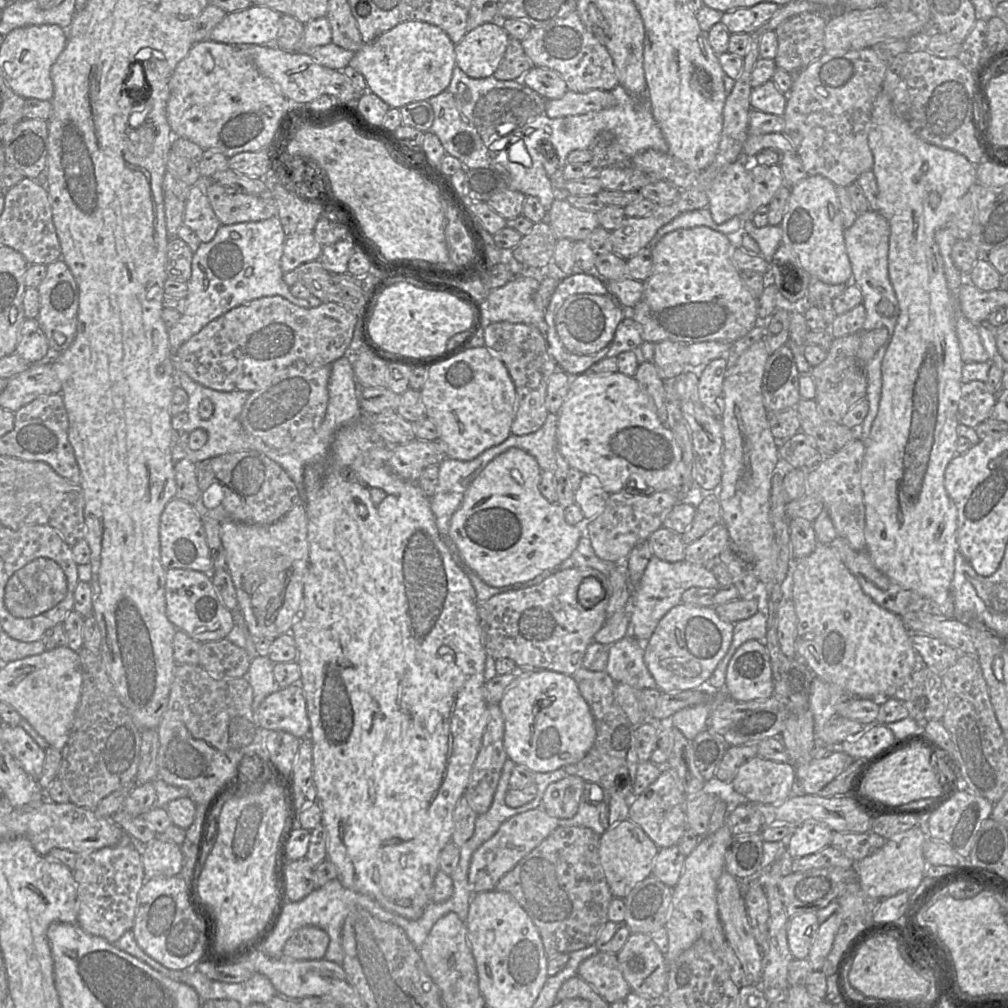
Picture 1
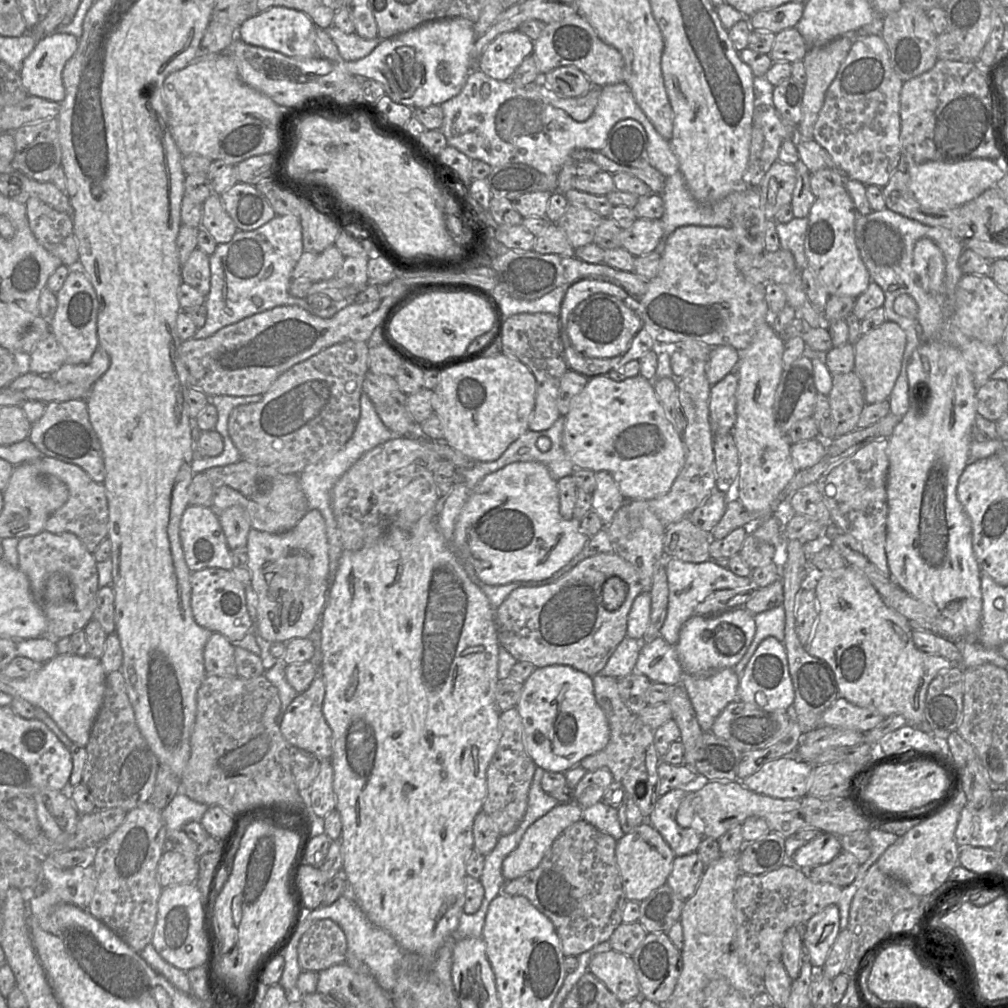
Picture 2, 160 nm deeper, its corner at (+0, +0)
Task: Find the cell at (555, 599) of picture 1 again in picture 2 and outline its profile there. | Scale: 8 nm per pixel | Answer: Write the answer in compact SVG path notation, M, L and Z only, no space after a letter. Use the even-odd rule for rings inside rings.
M600 553L595 556L591 556L580 561L568 573L550 584L534 587L519 587L511 592L496 610L500 647L508 651L517 662L528 662L535 668L543 668L551 665L566 665L589 676L598 675L619 643L626 638L628 614L635 598L644 591L645 589L640 583L636 568L616 553Z

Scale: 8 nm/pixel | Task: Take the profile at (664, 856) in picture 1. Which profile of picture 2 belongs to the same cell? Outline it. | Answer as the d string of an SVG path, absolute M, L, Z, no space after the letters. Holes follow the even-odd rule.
M696 852L677 856L666 884L685 901L696 892L705 868L706 864Z

